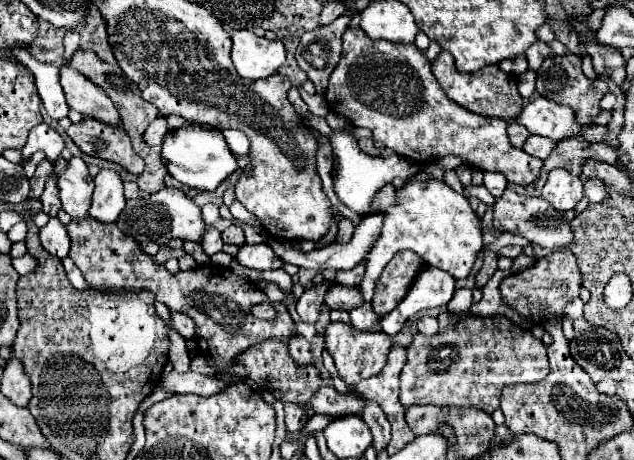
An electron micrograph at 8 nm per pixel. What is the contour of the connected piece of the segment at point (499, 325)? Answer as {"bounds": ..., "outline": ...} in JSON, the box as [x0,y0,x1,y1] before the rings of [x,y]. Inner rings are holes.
{"bounds":[400,313,548,415],"outline":[[[440,313],[440,331],[434,337],[422,333],[414,335],[408,361],[400,373],[400,403],[404,409],[410,405],[440,405],[440,407],[476,407],[492,415],[500,407],[500,395],[506,385],[536,383],[548,375],[546,347],[530,331],[514,325],[504,315],[474,317],[472,313]]]}

